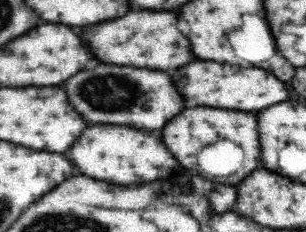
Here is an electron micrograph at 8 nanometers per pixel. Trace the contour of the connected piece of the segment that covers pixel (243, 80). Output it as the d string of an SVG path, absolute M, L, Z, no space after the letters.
M192 62L186 68L180 68L188 78L188 84L178 88L186 100L194 100L198 106L212 106L212 108L228 108L228 110L262 110L266 106L278 104L288 100L290 90L284 82L280 82L274 74L262 68L242 68L230 64L214 64L214 62Z

